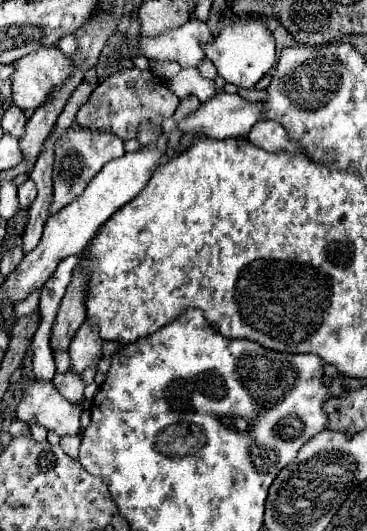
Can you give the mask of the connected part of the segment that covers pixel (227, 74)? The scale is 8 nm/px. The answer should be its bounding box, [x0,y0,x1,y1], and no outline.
[204,18,276,88]

